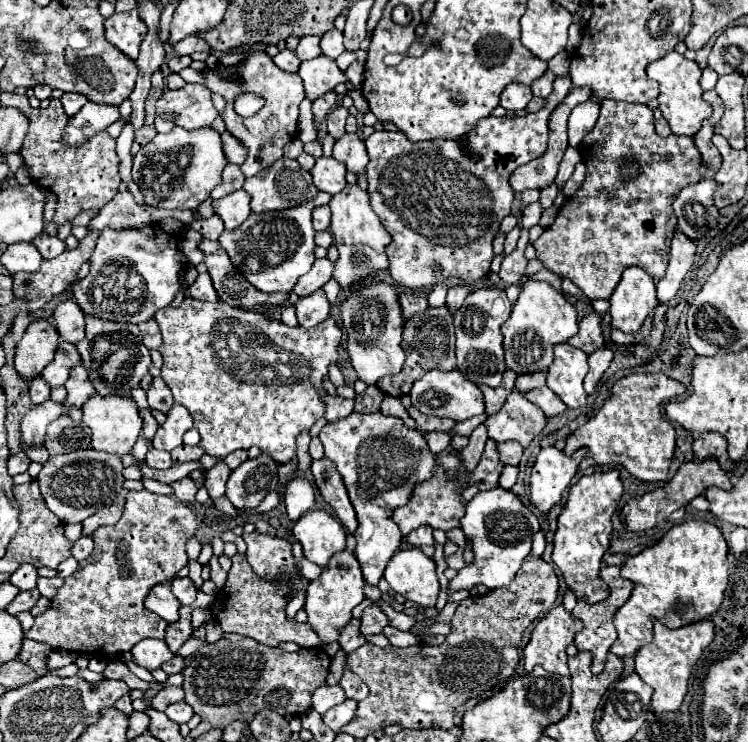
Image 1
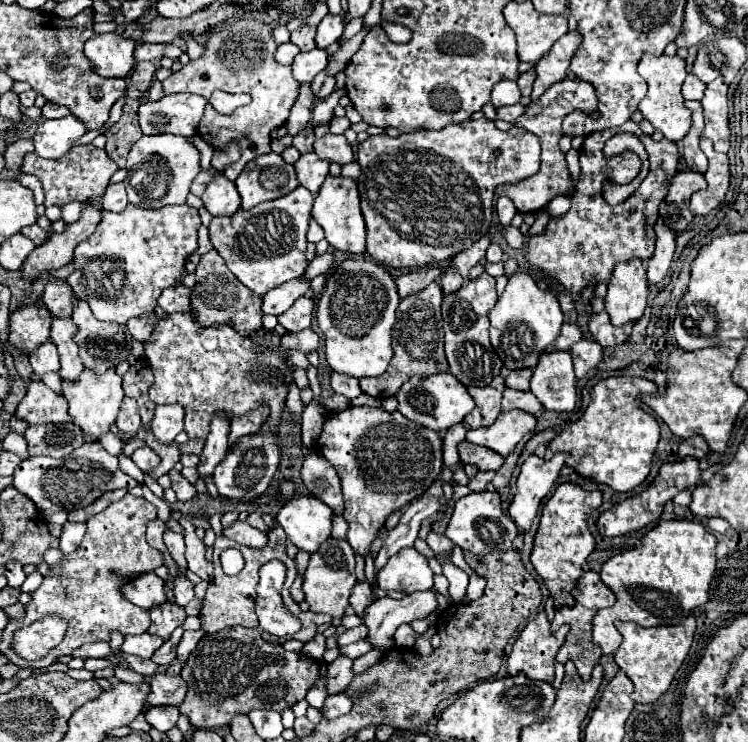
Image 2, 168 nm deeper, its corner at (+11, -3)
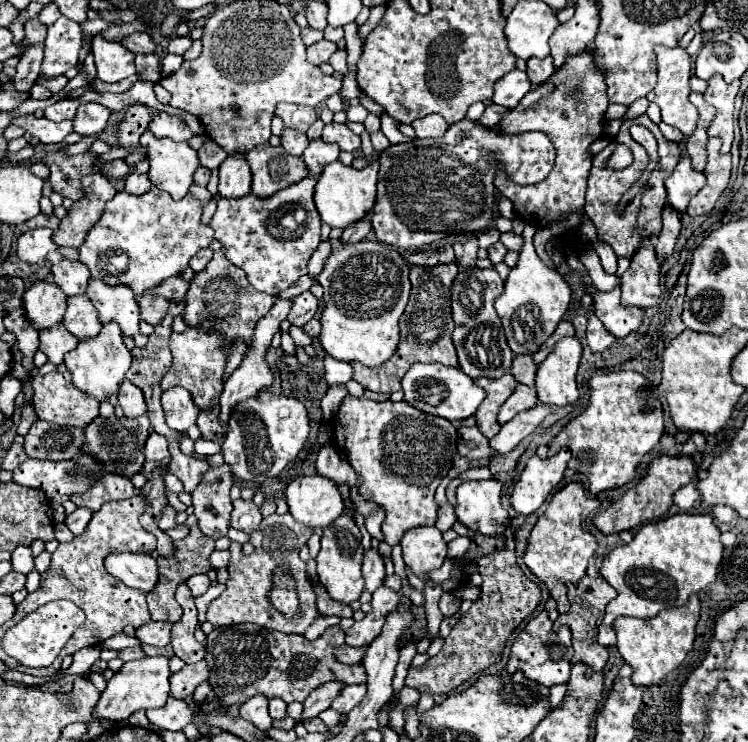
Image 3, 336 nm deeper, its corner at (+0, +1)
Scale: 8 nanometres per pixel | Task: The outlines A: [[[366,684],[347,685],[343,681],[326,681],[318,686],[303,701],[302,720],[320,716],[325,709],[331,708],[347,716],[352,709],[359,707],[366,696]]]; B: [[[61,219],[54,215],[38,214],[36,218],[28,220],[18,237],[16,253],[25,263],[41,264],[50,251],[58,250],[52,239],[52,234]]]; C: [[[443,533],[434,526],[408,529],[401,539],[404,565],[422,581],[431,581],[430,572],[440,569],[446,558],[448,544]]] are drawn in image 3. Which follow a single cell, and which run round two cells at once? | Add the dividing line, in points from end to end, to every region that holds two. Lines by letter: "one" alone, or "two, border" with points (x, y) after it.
A: two, border (347, 686), (333, 699), (331, 707)
B: two, border (25, 228), (49, 227), (53, 231)
C: one

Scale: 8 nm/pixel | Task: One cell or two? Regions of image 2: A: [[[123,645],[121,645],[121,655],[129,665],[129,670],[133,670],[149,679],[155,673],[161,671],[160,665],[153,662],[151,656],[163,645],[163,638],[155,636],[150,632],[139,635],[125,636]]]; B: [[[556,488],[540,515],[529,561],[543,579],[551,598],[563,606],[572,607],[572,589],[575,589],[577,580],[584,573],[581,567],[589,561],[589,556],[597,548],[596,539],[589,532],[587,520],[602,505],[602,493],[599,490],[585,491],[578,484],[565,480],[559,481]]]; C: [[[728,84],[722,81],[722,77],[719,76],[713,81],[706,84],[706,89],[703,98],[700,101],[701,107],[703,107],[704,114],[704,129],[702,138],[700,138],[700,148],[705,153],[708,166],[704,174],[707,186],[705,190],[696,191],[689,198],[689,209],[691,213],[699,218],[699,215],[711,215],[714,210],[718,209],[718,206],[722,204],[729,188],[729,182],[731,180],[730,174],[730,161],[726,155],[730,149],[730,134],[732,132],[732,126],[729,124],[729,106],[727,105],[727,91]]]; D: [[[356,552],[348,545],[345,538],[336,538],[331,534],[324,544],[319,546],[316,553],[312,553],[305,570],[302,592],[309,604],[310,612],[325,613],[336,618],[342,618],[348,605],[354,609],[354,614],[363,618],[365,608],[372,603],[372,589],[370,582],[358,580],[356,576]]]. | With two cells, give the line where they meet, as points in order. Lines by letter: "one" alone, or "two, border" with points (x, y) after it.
A: two, border (122, 652), (136, 656), (149, 659)
B: one
C: two, border (702, 138), (708, 138), (719, 152), (726, 153)
D: two, border (357, 579), (348, 596), (350, 604)

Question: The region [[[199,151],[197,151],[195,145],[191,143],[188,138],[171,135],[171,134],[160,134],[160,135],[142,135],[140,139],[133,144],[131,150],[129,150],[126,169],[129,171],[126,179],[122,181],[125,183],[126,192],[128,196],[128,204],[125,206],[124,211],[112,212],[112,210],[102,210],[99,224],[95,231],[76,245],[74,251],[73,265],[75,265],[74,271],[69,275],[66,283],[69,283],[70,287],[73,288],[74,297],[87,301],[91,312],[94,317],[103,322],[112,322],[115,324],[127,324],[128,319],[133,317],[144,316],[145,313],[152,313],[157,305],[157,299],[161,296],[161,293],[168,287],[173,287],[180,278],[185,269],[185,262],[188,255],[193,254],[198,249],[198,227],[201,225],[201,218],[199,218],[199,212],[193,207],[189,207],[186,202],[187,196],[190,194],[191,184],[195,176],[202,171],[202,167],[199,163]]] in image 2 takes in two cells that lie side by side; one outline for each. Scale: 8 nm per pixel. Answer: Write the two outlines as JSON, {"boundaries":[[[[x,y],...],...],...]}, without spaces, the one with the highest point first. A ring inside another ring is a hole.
{"boundaries":[[[[143,134],[129,150],[126,161],[126,169],[129,173],[122,183],[126,186],[128,202],[151,209],[185,204],[193,179],[202,171],[199,157],[199,151],[188,138],[171,134]]],[[[128,202],[124,211],[101,209],[95,231],[76,245],[72,261],[75,269],[66,283],[73,288],[74,297],[87,301],[94,317],[103,322],[127,324],[128,319],[152,313],[161,293],[168,287],[173,287],[183,275],[188,255],[198,249],[200,225],[198,210],[189,207],[187,203],[151,209]]]]}

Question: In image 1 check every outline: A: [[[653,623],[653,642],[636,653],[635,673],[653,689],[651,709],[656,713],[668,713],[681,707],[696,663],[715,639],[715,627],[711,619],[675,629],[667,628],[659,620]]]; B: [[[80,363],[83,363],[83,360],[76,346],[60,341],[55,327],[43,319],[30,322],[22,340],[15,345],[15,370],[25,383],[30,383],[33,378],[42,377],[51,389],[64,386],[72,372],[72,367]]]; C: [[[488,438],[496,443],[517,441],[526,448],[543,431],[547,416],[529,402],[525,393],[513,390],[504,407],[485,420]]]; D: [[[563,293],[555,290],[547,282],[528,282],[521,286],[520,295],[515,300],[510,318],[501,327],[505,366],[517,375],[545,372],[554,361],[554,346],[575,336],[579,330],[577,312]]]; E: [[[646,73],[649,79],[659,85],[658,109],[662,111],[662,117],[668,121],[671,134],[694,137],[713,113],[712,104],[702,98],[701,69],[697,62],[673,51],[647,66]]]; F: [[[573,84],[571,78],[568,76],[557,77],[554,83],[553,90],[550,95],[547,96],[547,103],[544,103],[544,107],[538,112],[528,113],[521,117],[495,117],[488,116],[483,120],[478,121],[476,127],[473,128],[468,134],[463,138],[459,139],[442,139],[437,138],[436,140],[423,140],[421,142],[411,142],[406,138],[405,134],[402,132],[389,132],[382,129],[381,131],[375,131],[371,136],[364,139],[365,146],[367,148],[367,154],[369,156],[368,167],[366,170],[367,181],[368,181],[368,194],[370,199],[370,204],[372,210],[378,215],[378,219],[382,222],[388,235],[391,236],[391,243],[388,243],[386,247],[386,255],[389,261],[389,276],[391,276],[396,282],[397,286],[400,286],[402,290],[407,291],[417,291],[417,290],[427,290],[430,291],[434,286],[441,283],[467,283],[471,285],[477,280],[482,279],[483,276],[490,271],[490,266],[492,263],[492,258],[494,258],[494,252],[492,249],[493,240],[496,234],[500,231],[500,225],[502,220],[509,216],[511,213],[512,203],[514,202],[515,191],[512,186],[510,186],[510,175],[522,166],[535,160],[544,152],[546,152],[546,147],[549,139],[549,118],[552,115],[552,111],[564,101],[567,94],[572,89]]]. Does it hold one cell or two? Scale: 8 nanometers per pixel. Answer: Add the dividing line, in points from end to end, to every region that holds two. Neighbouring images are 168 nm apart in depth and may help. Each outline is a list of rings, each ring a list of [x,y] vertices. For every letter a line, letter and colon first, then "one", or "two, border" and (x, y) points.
A: one
B: two, border (61, 341), (56, 346), (53, 358), (43, 368), (41, 376)
C: one
D: one
E: one
F: one

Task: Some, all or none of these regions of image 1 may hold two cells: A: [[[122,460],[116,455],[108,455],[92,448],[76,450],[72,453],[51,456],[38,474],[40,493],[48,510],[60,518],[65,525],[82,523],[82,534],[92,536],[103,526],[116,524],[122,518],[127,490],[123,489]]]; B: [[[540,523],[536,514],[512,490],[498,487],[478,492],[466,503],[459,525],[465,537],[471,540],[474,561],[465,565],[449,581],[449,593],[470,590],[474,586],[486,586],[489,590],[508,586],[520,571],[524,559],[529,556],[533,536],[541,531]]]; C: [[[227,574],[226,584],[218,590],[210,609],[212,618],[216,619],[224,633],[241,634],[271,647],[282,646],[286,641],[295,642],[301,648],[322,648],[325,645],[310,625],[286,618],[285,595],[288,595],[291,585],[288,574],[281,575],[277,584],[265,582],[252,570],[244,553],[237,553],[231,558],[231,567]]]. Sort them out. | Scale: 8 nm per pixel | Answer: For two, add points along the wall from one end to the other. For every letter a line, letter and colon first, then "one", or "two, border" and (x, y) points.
A: two, border (122, 488), (113, 501), (98, 509), (83, 523)
B: one
C: one

